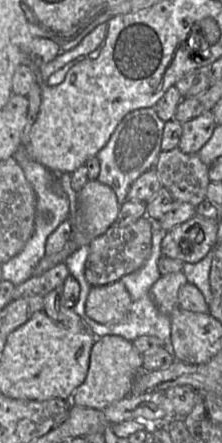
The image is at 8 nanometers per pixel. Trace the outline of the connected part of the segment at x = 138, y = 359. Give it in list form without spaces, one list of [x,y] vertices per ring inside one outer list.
[[[116,335],[96,338],[89,359],[89,368],[84,382],[73,392],[72,405],[103,410],[131,393],[133,382],[142,370],[142,354],[132,342]]]

